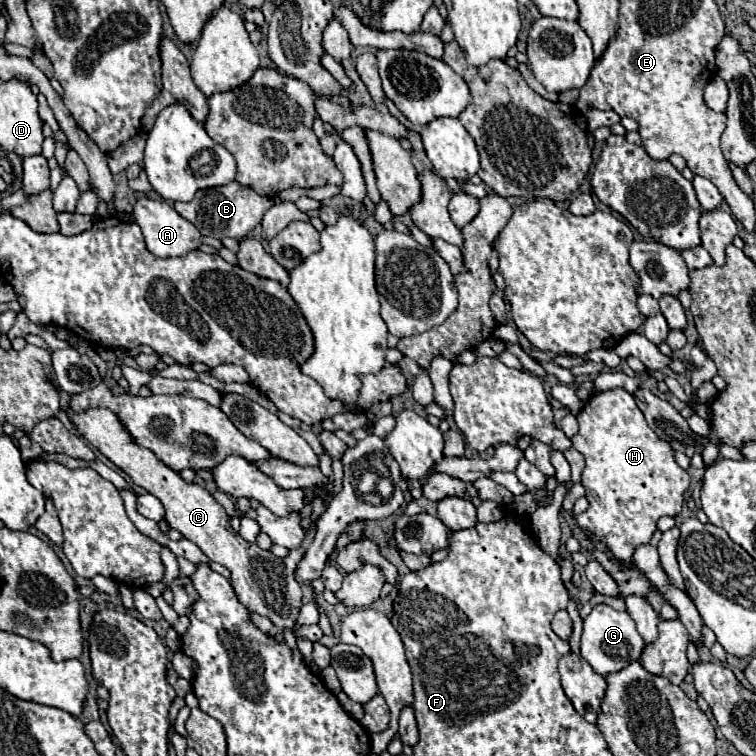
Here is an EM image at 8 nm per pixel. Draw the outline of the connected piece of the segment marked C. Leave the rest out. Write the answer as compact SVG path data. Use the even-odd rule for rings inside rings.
M100 407L100 409L84 411L82 415L76 415L70 409L66 413L68 413L70 421L76 425L76 429L94 447L98 447L100 453L104 453L114 465L122 467L122 471L126 471L136 485L144 487L148 493L156 495L162 501L162 505L166 509L164 519L168 521L168 525L172 529L180 531L182 537L196 543L210 561L216 561L230 571L230 583L234 587L234 593L248 611L268 617L280 629L296 627L296 617L302 607L302 589L300 589L298 581L294 579L294 571L296 571L298 561L302 559L302 553L312 543L312 537L316 533L314 525L310 525L310 531L306 531L306 539L298 551L292 551L284 559L274 557L270 551L260 549L256 543L244 541L230 527L228 513L214 501L214 497L206 489L202 489L194 483L182 481L182 477L178 473L174 473L164 463L158 463L158 459L154 457L152 451L138 447L130 439L130 435L126 435L126 427L122 427L122 423L118 423L118 417L112 411L106 411L104 407Z

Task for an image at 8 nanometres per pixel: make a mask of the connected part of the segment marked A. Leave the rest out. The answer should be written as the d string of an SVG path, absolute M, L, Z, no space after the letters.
M146 197L138 199L134 205L134 217L136 217L136 223L140 225L140 229L144 233L144 241L146 241L148 251L156 257L184 257L186 253L190 253L202 245L200 231L190 221L186 221L166 201L160 201L160 199L152 201Z

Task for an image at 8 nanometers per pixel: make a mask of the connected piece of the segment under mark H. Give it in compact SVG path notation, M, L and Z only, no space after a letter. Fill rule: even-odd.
M612 389L606 393L594 393L588 403L578 413L580 431L572 437L572 447L578 449L586 465L582 469L582 485L586 489L586 499L590 507L576 517L576 525L590 535L596 535L618 559L630 559L634 547L648 543L656 531L656 521L664 515L678 515L684 503L684 493L690 485L690 475L674 461L672 447L658 439L658 435L648 427L642 411L634 403L634 397L624 389Z

